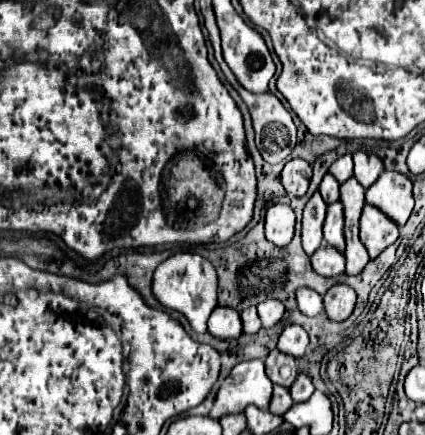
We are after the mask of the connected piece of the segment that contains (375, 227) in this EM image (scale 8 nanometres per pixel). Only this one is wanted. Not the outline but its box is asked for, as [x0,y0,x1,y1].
[359,206,399,260]

